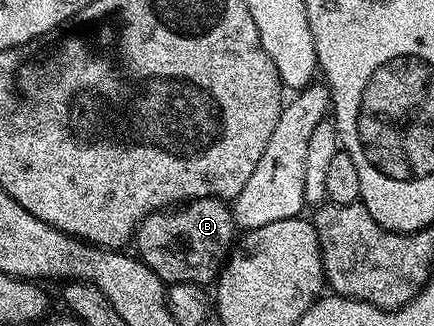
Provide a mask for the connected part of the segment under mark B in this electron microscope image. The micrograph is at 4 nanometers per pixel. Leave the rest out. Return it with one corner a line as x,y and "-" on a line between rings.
193,199
163,212
153,212
138,223
134,251
165,284
188,283
202,287
219,276
235,235
232,212
223,200

